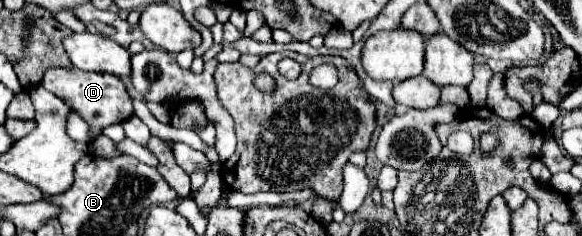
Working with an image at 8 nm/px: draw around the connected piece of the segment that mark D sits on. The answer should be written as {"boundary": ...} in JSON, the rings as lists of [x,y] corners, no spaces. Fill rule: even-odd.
{"boundary":[[[68,66],[68,68],[54,67],[46,70],[44,78],[42,78],[42,86],[50,92],[54,92],[58,98],[66,100],[90,126],[90,134],[92,138],[98,138],[102,134],[104,128],[124,122],[134,110],[132,110],[132,100],[122,84],[122,80],[114,74],[106,74],[106,72],[84,72],[76,66]]]}

